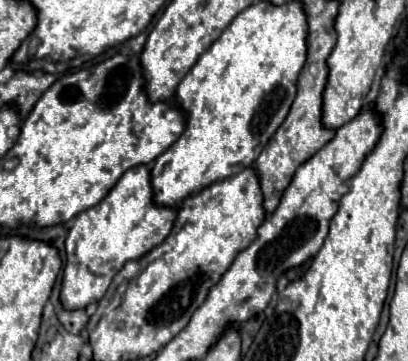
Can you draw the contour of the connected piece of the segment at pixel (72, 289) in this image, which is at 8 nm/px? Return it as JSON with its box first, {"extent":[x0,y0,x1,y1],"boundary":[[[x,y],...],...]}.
{"extent":[60,165,176,311],"boundary":[[[138,165],[128,169],[120,181],[112,187],[112,191],[92,209],[80,213],[66,235],[66,267],[62,273],[62,289],[60,289],[60,303],[64,309],[72,311],[76,307],[84,309],[94,301],[100,301],[112,283],[114,275],[122,269],[122,265],[130,259],[140,259],[146,255],[152,247],[160,245],[176,219],[176,211],[168,207],[158,207],[152,201],[152,187],[150,187],[150,171],[146,165]]]}

